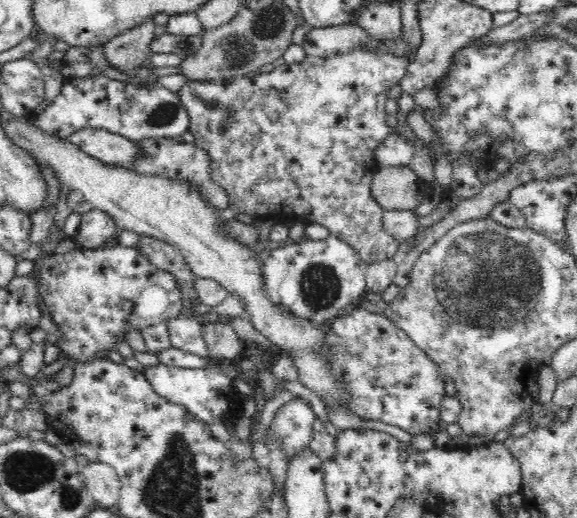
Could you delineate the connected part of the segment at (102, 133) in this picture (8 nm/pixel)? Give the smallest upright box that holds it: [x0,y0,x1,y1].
[65,127,138,166]

